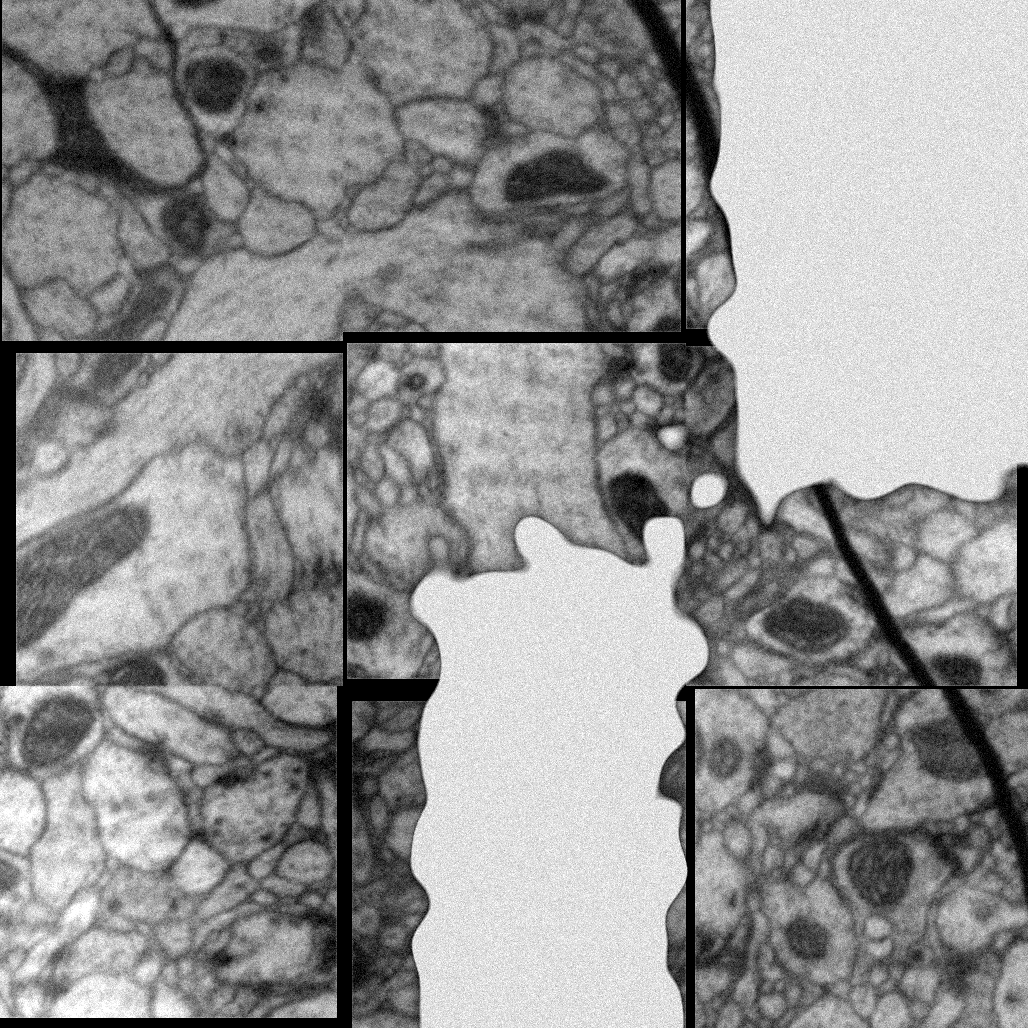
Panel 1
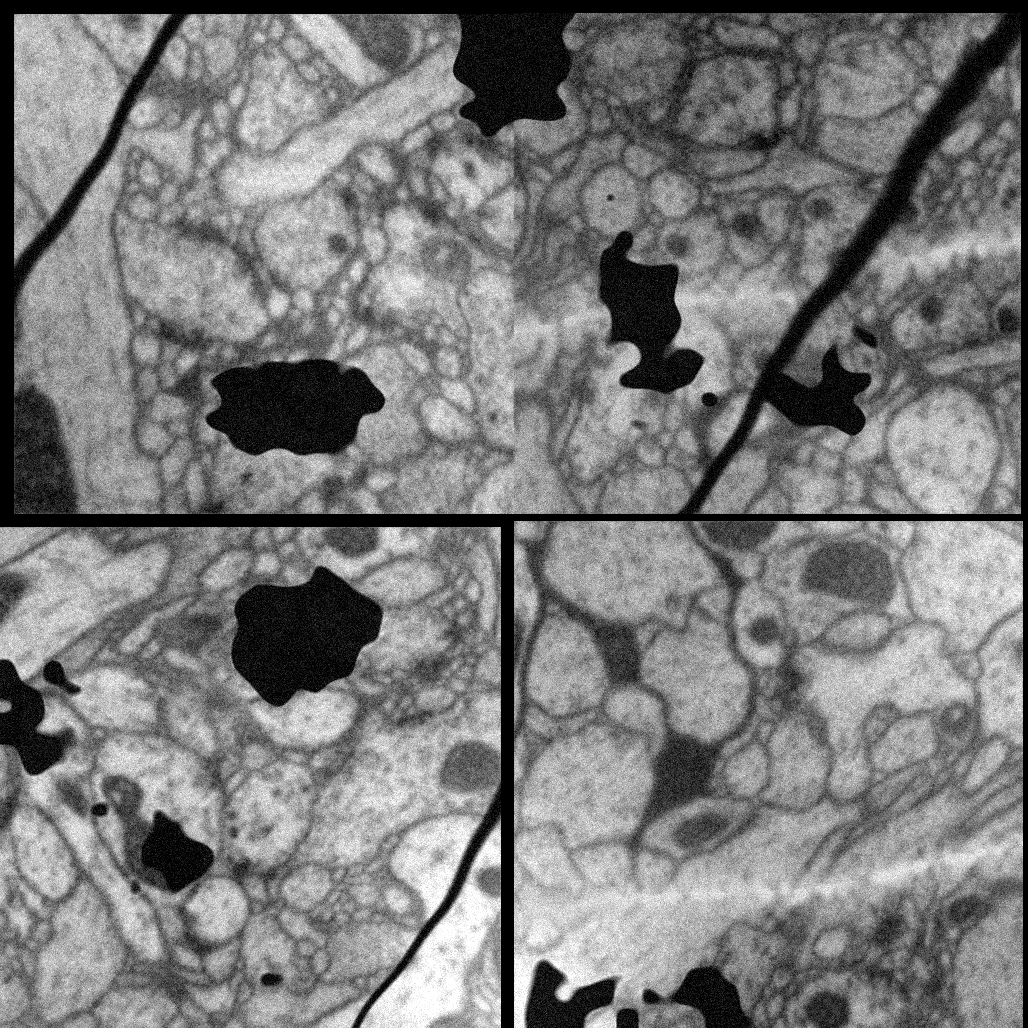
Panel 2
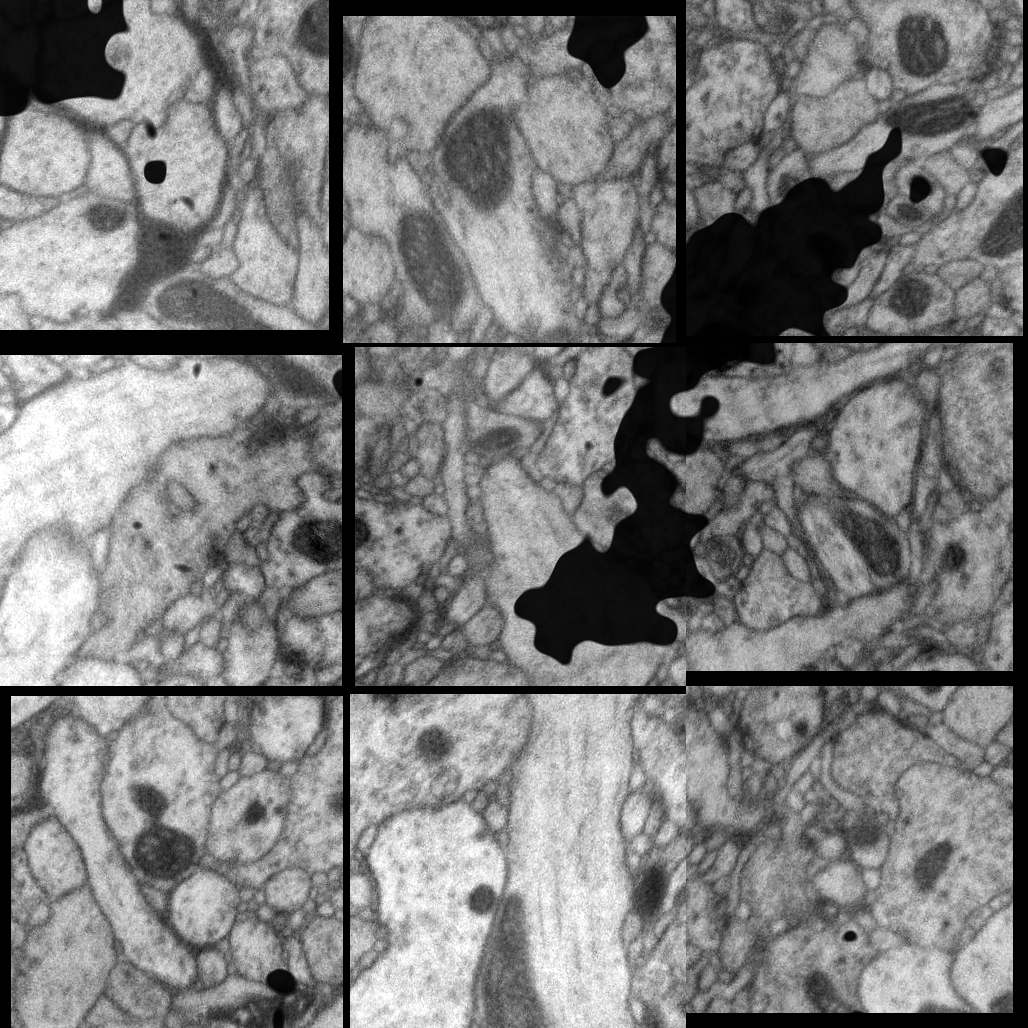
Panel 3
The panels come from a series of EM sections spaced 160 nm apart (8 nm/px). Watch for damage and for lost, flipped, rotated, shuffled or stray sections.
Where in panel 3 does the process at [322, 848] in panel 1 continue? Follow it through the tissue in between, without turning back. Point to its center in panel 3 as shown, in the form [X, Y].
[287, 891]

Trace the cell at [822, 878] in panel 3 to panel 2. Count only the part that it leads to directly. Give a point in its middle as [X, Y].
[439, 419]

